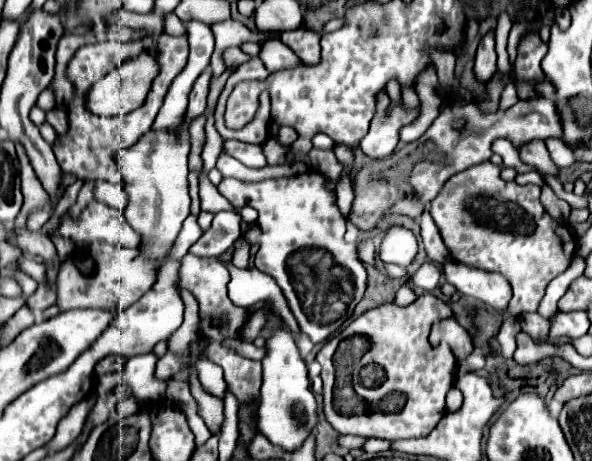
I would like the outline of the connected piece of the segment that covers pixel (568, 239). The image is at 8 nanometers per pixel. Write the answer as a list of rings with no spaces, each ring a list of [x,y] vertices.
[[[490,160],[474,164],[458,174],[454,174],[440,190],[440,194],[432,200],[430,214],[440,228],[440,234],[446,242],[446,246],[452,252],[452,258],[456,258],[462,264],[472,264],[476,268],[488,270],[488,272],[500,272],[508,278],[514,296],[510,300],[508,312],[512,316],[520,316],[522,312],[536,312],[538,302],[544,296],[546,284],[562,274],[576,250],[576,240],[572,236],[570,226],[564,226],[554,222],[540,204],[540,186],[526,184],[520,186],[516,182],[506,182],[500,178],[500,166],[492,164]]]

